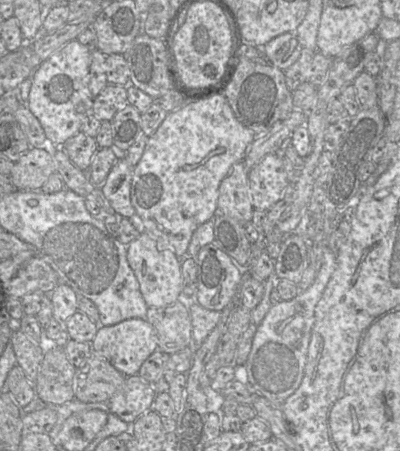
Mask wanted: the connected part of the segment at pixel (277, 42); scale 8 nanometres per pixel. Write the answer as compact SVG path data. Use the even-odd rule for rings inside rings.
M287 32L269 41L262 50L274 66L284 71L300 58L302 46L295 32Z

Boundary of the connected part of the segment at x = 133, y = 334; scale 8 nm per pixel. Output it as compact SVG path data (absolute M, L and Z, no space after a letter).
M131 318L99 327L91 341L94 353L127 376L138 375L144 361L157 351L157 336L146 319Z

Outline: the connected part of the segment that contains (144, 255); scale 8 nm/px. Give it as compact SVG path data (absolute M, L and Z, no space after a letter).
M143 232L127 245L127 260L137 277L140 291L149 308L166 307L182 300L182 259L170 248Z

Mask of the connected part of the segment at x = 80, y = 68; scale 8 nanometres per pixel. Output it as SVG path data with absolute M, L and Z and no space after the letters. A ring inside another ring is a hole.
M77 40L68 42L36 67L28 78L31 87L27 108L39 120L46 137L57 146L81 132L86 118L92 115L94 96L89 89L91 51Z

